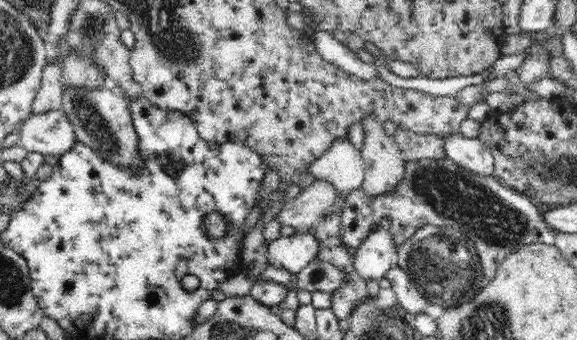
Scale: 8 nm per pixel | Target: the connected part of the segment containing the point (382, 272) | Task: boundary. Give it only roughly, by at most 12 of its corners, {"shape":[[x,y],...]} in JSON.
{"shape":[[383,220],[356,248],[353,269],[379,282],[396,263],[397,248]]}

